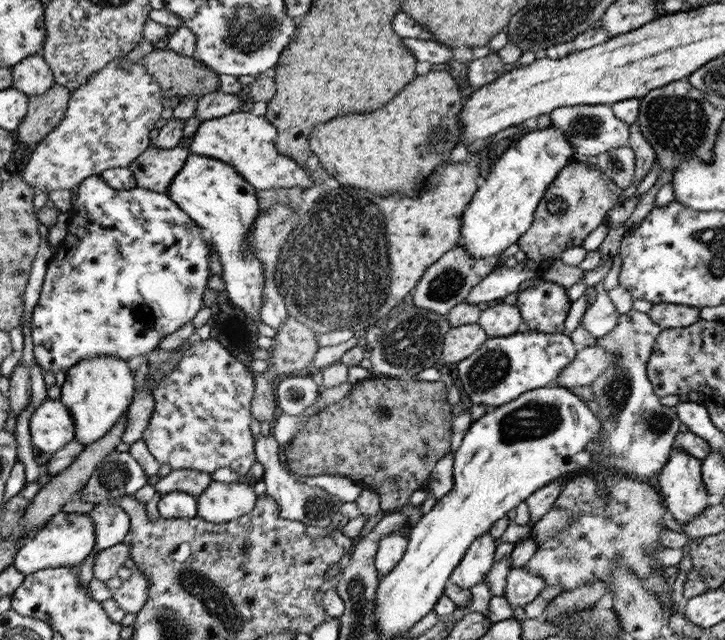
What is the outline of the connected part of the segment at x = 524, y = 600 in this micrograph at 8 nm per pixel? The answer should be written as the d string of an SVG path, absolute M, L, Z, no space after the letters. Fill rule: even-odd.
M523 568L512 569L508 574L503 597L509 602L512 610L517 606L525 606L534 600L547 585L538 574L531 574Z

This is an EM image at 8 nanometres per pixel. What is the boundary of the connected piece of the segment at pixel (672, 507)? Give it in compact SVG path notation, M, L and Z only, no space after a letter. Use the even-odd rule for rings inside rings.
M676 447L672 449L668 462L658 474L658 484L660 485L661 495L664 498L663 503L667 511L674 515L674 519L682 524L695 520L706 508L708 508L708 492L703 483L701 475L701 459L690 455L688 451Z

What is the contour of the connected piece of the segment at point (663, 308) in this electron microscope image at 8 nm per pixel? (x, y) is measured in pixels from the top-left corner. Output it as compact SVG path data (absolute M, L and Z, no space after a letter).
M660 303L647 314L655 325L662 329L687 327L700 318L700 309L682 304Z

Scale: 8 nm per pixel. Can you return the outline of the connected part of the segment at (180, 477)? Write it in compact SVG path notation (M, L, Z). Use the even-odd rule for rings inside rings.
M172 469L166 476L159 477L152 486L161 495L180 491L197 497L210 486L213 481L210 476L210 473L194 469Z

